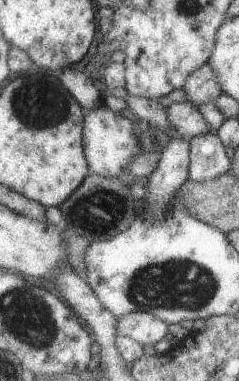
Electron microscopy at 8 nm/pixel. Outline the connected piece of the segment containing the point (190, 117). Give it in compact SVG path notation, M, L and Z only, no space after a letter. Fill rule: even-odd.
M174 102L167 106L167 112L175 130L183 137L192 138L214 132L206 116L203 116L200 108L193 103Z

